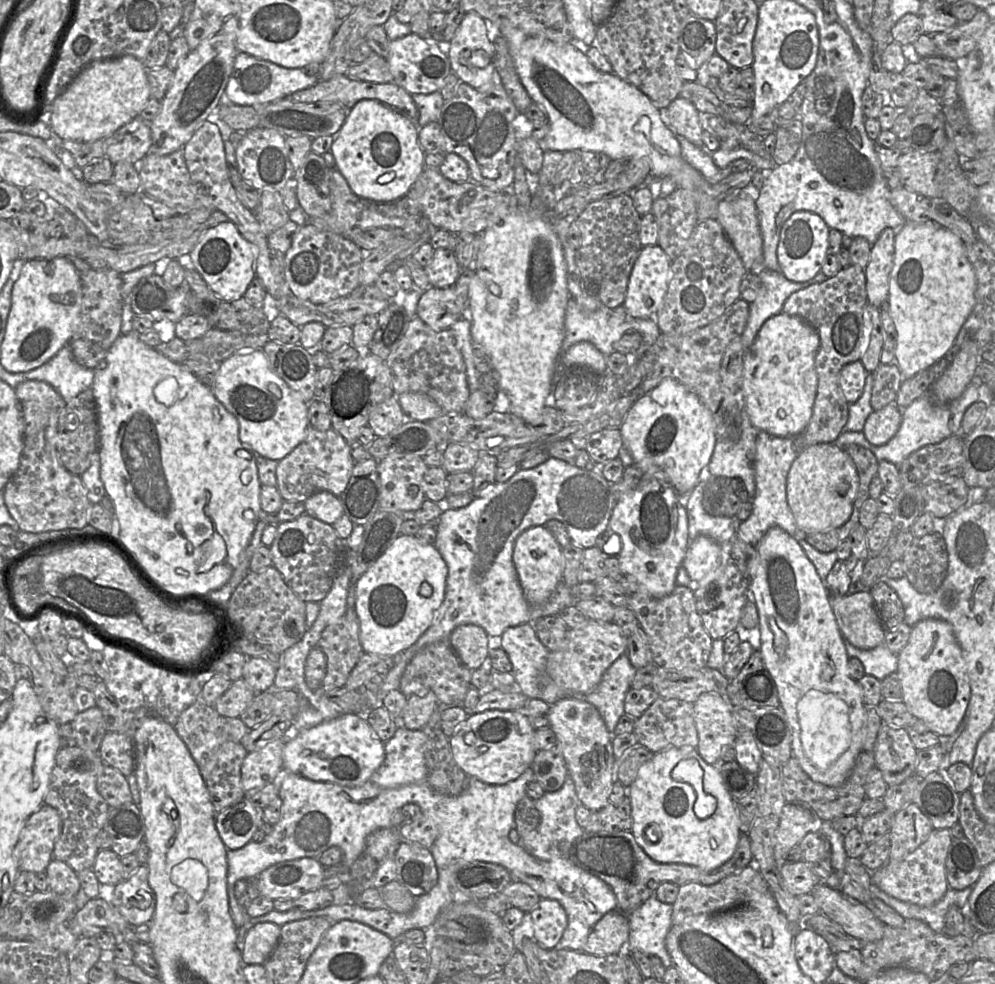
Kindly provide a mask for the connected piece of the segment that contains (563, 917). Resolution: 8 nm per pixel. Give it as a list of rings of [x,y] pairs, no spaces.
[[[541,898],[530,914],[535,942],[545,949],[556,948],[567,927],[567,915],[561,904]]]

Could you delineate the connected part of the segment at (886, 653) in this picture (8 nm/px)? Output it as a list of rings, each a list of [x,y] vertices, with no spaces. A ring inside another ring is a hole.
[[[844,637],[843,641],[849,658],[857,657],[864,666],[865,674],[882,681],[897,671],[898,655],[891,652],[885,643],[870,650],[861,650],[853,646]]]

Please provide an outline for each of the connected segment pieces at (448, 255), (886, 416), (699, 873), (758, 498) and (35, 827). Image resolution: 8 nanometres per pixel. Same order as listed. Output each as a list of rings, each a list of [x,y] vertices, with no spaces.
[[[437,248],[433,250],[425,271],[430,286],[447,288],[454,286],[461,273],[461,268],[453,251],[447,248]]]
[[[890,403],[868,416],[863,433],[869,443],[882,446],[889,442],[898,432],[902,415],[897,403]]]
[[[583,829],[581,835],[570,846],[566,859],[605,882],[616,896],[617,909],[625,915],[641,906],[663,882],[671,882],[678,887],[691,882],[712,885],[754,863],[747,834],[740,834],[735,851],[727,862],[715,870],[704,871],[691,865],[658,863],[652,860],[637,844],[632,831],[621,829],[615,831]]]
[[[759,431],[756,439],[756,455],[753,462],[755,474],[755,495],[749,517],[737,524],[737,537],[742,541],[756,545],[772,527],[779,527],[796,540],[805,539],[800,532],[786,497],[787,476],[792,463],[798,456],[794,446],[794,437],[779,437],[765,431]]]
[[[43,804],[31,814],[14,849],[14,859],[19,870],[35,874],[45,872],[53,857],[53,849],[62,829],[58,811]]]

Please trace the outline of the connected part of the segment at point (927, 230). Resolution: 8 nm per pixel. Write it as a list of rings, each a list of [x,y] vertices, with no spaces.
[[[903,224],[895,237],[887,301],[897,332],[895,357],[901,383],[946,355],[972,313],[975,292],[975,272],[958,236],[935,224]]]

